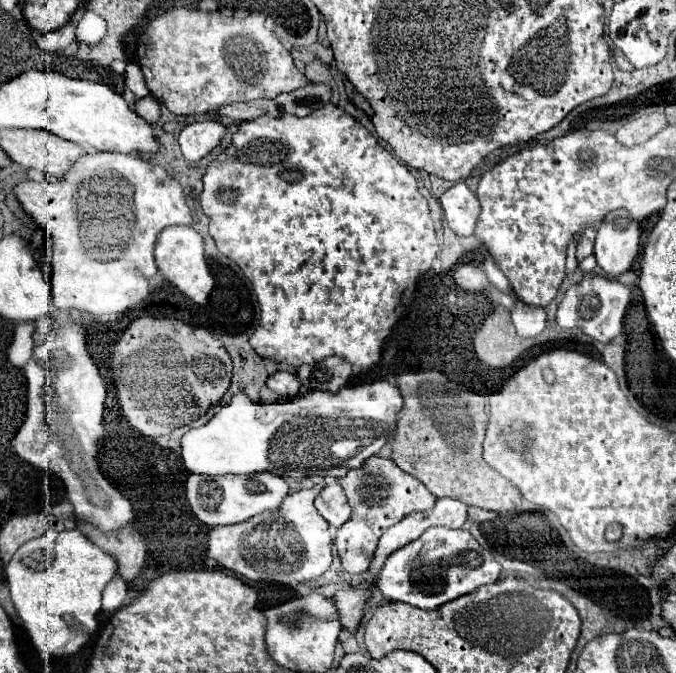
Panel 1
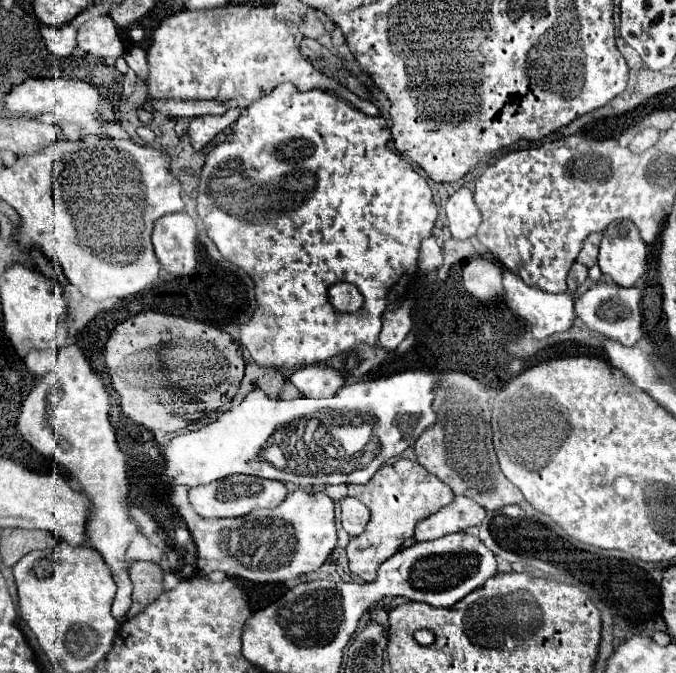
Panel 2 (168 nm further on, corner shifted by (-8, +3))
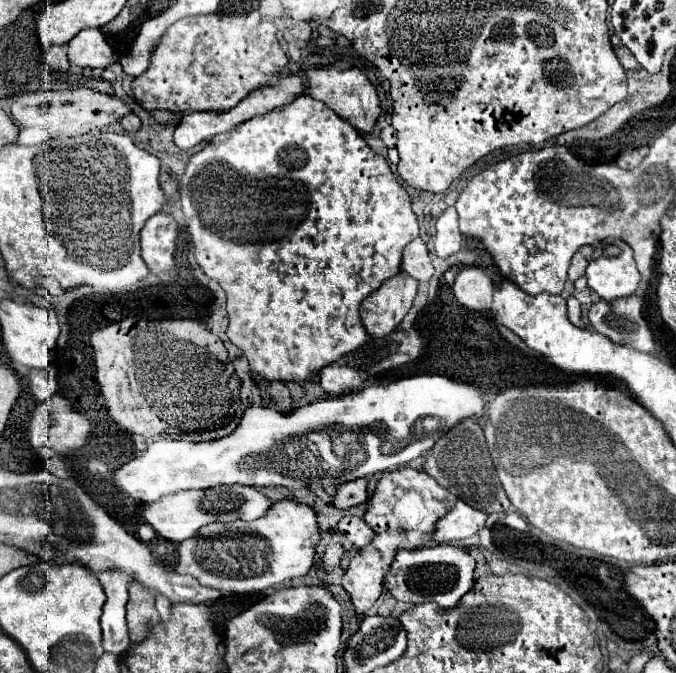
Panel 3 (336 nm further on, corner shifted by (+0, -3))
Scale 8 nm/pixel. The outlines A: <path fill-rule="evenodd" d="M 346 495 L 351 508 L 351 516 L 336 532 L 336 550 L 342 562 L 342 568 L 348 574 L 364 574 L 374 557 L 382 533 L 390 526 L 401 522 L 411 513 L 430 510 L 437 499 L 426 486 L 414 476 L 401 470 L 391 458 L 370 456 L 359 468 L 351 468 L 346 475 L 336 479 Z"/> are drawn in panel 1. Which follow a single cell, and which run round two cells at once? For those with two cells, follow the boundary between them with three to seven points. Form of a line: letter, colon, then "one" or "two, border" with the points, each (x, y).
A: one

